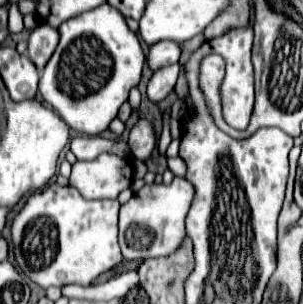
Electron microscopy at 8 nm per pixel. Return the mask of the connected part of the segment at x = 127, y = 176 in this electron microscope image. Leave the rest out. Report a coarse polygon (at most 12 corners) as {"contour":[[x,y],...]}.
{"contour":[[127,159],[77,161],[69,183],[87,199],[117,199],[131,185]]}

